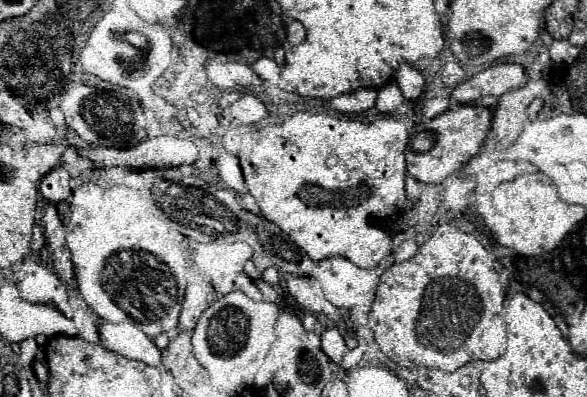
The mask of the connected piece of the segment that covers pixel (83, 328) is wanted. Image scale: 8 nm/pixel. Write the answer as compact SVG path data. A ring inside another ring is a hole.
M71 297L71 303L73 303L73 325L75 329L79 331L79 337L83 341L89 341L89 343L99 343L99 337L97 337L97 317L95 313L91 313L85 303L81 301L81 297Z

